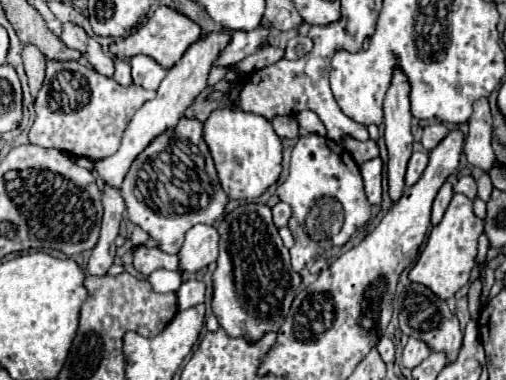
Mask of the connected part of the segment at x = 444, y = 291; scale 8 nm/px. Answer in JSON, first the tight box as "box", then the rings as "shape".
{"box":[409,194,483,300],"shape":[[[453,194],[453,200],[443,216],[443,220],[431,230],[429,240],[419,254],[415,266],[409,272],[411,282],[431,288],[439,298],[447,300],[469,282],[469,274],[477,258],[477,240],[483,232],[483,220],[475,216],[473,202],[463,194]]]}

